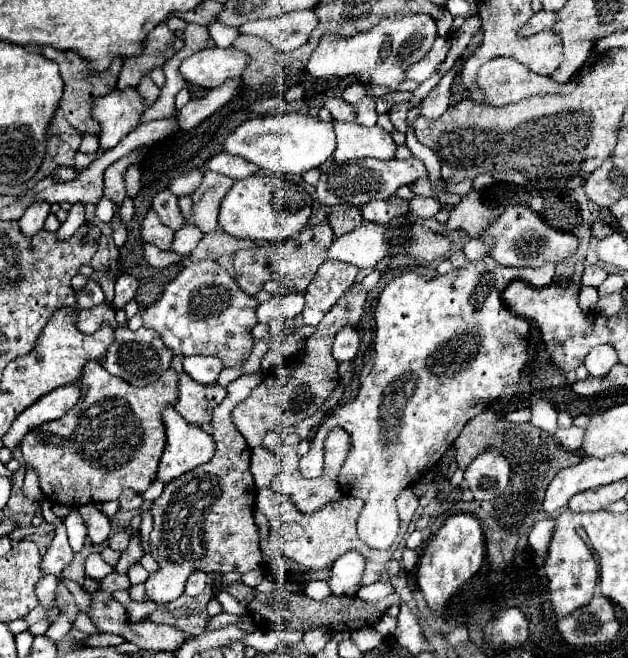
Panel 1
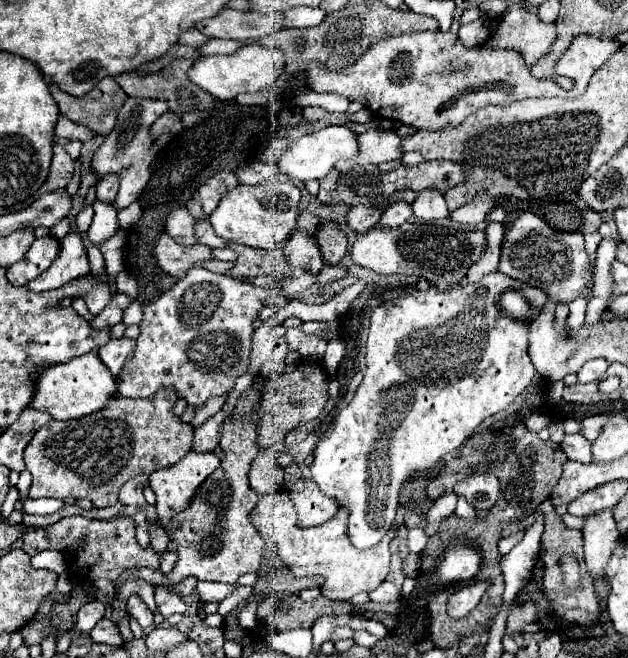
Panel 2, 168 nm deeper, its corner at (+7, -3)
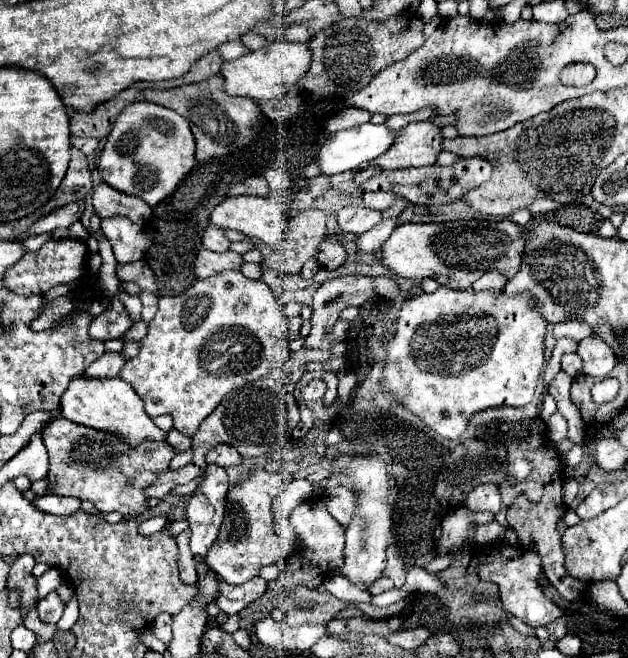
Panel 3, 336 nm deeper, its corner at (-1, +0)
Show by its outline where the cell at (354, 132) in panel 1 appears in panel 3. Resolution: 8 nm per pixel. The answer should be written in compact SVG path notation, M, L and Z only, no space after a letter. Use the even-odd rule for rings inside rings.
M414 122L400 128L394 136L392 148L378 156L372 164L386 170L410 168L410 166L432 166L438 152L442 150L440 128L432 122Z

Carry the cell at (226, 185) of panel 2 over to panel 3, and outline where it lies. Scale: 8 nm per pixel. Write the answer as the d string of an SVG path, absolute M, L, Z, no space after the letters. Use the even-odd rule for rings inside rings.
M250 176L242 182L232 184L232 188L228 188L228 196L240 196L240 194L252 194L252 196L268 196L270 188L268 182L262 176Z

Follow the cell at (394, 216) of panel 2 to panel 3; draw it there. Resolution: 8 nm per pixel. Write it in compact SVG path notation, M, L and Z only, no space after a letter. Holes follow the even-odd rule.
M388 218L388 220L382 220L380 224L376 224L376 228L364 232L358 236L356 240L356 248L360 252L376 252L382 242L394 232L394 228L398 226L398 218Z

